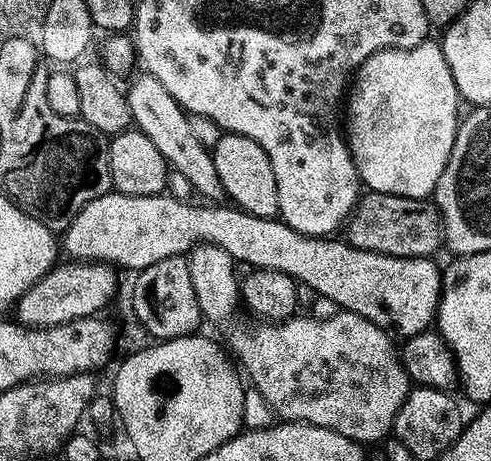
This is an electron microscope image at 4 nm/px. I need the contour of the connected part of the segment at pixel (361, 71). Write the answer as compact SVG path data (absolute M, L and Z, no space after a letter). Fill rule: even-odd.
M426 38L423 43L416 44L410 48L384 48L375 54L371 54L371 58L367 58L367 62L361 64L351 81L351 87L347 92L347 115L343 120L343 128L347 133L349 152L353 155L353 161L357 167L358 174L361 176L362 185L370 192L395 194L403 198L424 200L432 197L437 191L437 183L443 174L443 170L447 166L449 155L451 154L451 146L455 142L455 134L457 133L459 123L457 104L459 105L459 97L457 87L455 86L455 78L447 66L447 58L443 54L440 43L438 43L436 39Z

